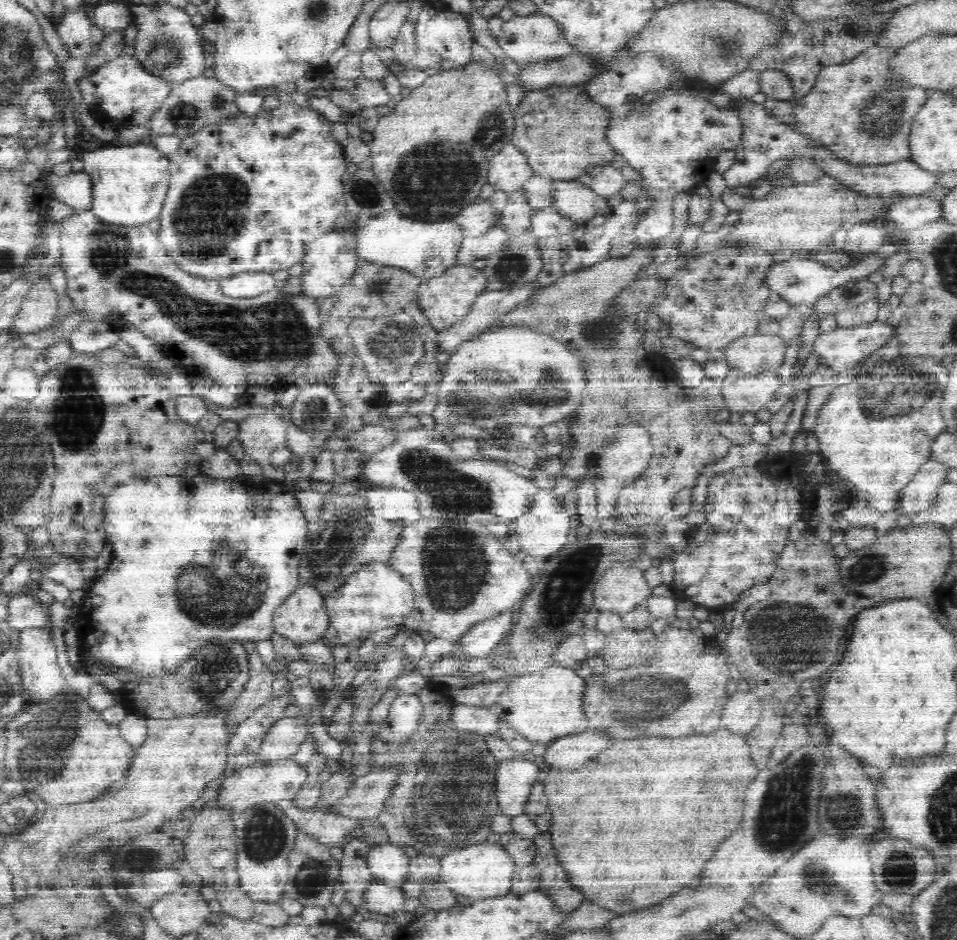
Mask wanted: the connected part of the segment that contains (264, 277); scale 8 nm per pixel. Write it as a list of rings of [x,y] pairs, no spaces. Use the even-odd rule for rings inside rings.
[[[243,272],[220,280],[220,290],[230,298],[254,298],[272,291],[278,282],[273,273]]]

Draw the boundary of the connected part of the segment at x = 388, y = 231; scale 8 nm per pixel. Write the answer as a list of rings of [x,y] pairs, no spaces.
[[[396,210],[372,218],[363,226],[359,238],[359,257],[363,262],[378,262],[388,266],[409,270],[423,281],[439,277],[458,262],[463,240],[468,236],[463,223],[456,222],[420,222],[414,218],[400,216]]]

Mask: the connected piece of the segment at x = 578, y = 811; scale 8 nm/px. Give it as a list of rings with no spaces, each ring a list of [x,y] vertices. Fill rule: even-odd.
[[[724,726],[712,734],[688,734],[678,738],[642,736],[619,740],[618,750],[608,748],[596,760],[584,762],[584,766],[574,772],[553,769],[545,774],[542,784],[550,802],[550,834],[560,862],[568,866],[572,882],[576,882],[578,890],[584,890],[586,898],[612,910],[616,916],[660,904],[680,890],[696,888],[704,862],[708,862],[708,858],[716,854],[716,846],[740,826],[744,790],[748,790],[748,782],[758,774],[748,752],[746,734]]]

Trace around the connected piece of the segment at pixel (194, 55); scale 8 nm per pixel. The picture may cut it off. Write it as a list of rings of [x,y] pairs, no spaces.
[[[169,2],[157,5],[132,5],[134,24],[138,35],[133,49],[135,57],[152,71],[166,80],[179,83],[203,74],[206,68],[204,63],[204,49],[201,45],[201,36],[191,22],[191,17],[183,9],[170,5]]]

